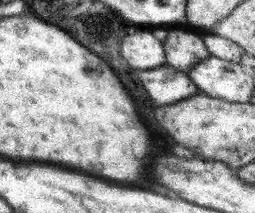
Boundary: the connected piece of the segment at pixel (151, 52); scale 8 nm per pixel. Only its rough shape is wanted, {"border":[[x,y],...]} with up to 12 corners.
{"border":[[146,30],[124,36],[120,54],[137,70],[167,64],[166,45]]}

